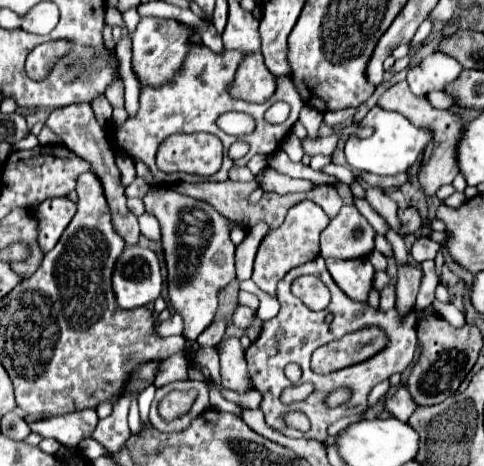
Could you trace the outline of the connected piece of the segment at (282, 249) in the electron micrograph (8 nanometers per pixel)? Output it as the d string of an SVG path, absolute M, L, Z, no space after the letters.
M300 201L294 207L290 207L284 223L280 227L268 231L268 235L262 239L258 253L256 253L256 261L254 261L252 281L264 293L268 293L270 297L276 297L276 285L290 269L318 257L320 233L322 233L322 229L326 229L328 223L330 223L328 215L314 201Z

